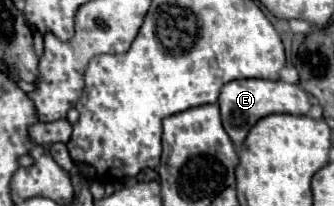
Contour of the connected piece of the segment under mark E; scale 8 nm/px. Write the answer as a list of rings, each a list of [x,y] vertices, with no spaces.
[[[233,80],[227,82],[221,88],[219,94],[219,108],[221,108],[221,118],[223,118],[223,128],[233,140],[233,144],[239,148],[249,134],[249,130],[255,126],[257,120],[269,114],[307,114],[311,104],[307,92],[297,86],[297,84],[287,84],[283,80]]]

